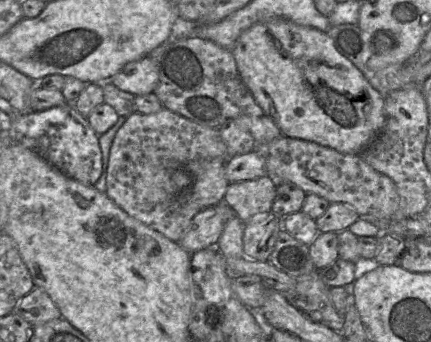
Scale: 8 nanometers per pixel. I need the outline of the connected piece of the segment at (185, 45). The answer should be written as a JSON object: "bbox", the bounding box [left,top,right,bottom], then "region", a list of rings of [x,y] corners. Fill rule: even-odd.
{"bbox":[147,37,283,145],"region":[[[189,37],[181,40],[168,39],[147,57],[158,69],[158,85],[153,93],[163,108],[211,128],[219,128],[232,120],[244,121],[256,145],[283,135],[243,83],[231,50],[224,49],[210,40]]]}

